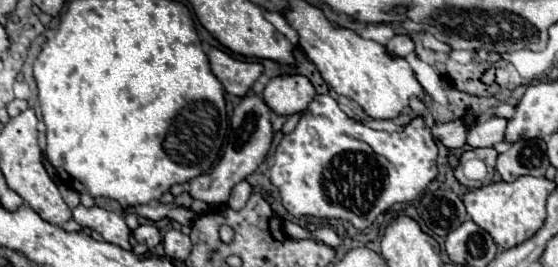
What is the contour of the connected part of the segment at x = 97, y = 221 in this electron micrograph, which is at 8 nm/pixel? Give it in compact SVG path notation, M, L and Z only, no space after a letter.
M79 205L73 209L73 219L81 225L81 227L89 227L97 233L103 235L105 241L119 245L123 249L131 249L129 237L131 237L131 229L127 227L125 219L119 213L113 211L105 211L101 207L85 207Z

